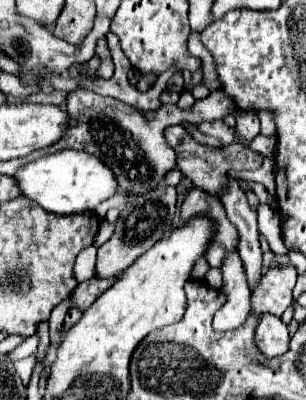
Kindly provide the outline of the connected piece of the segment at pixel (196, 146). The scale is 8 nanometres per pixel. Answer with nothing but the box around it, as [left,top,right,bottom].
[165,126,263,194]

